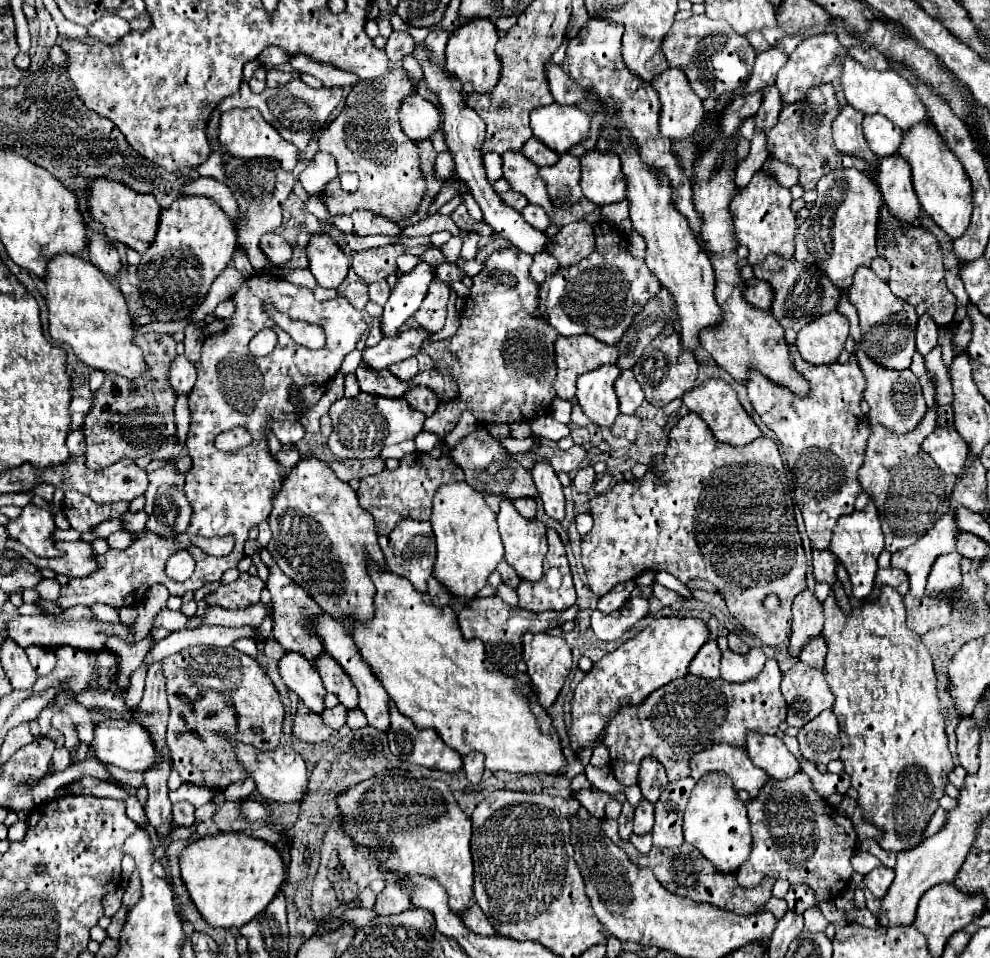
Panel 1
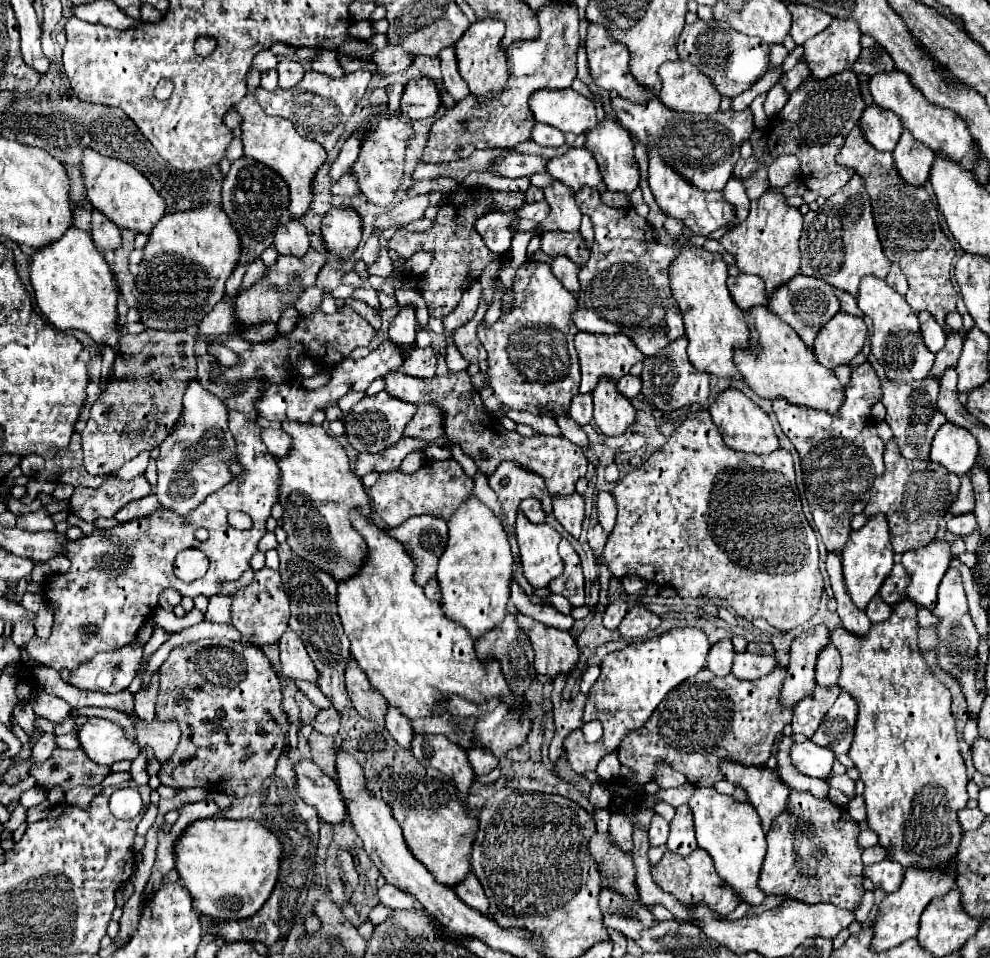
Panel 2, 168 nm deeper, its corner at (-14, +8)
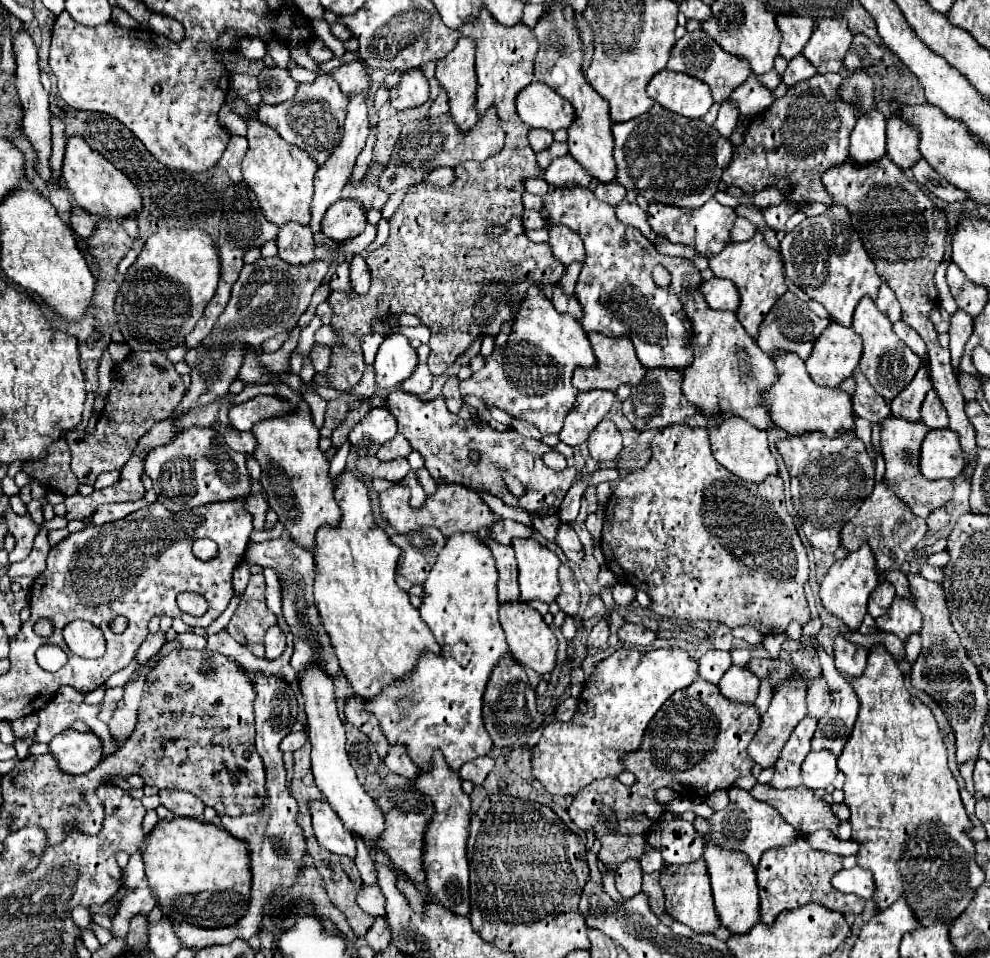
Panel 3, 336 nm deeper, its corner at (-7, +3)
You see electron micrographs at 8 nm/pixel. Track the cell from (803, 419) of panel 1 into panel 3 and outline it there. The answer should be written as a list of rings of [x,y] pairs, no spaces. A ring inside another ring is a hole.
[[[819,433],[789,437],[777,443],[791,477],[793,507],[801,521],[803,533],[813,547],[823,553],[835,553],[843,525],[855,517],[863,499],[875,485],[875,465],[869,459],[863,441],[855,433],[827,439]]]

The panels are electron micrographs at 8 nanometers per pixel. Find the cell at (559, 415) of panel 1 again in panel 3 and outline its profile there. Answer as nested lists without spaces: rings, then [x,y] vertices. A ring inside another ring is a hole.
[[[587,391],[579,393],[571,413],[565,417],[565,425],[559,439],[569,447],[581,447],[589,433],[605,419],[615,401],[613,391]]]

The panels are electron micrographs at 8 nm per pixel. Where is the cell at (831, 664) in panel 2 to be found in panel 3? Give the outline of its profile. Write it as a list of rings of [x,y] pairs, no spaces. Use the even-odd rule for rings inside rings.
[[[823,675],[811,679],[811,685],[807,687],[807,715],[821,719],[831,705],[831,695],[829,687]]]

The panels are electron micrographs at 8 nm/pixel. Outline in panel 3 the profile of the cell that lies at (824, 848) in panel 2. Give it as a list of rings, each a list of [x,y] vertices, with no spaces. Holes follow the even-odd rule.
[[[801,835],[787,847],[765,851],[763,859],[755,871],[757,873],[757,885],[759,885],[759,899],[761,899],[761,921],[765,925],[769,925],[771,921],[777,919],[777,915],[781,911],[795,909],[795,907],[801,907],[801,905],[811,903],[811,901],[821,903],[827,909],[839,911],[839,913],[847,913],[847,911],[861,913],[861,909],[865,905],[863,899],[833,889],[831,877],[839,869],[841,869],[841,857],[839,855],[831,855],[831,853],[811,849],[811,845]]]

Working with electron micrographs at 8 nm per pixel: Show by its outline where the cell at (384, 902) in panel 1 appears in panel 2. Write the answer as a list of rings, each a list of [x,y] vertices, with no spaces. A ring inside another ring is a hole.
[[[384,884],[380,890],[378,890],[378,898],[384,906],[396,910],[396,908],[402,908],[402,910],[410,910],[414,908],[414,898],[410,898],[410,894],[398,890],[396,886],[390,886],[390,884]]]

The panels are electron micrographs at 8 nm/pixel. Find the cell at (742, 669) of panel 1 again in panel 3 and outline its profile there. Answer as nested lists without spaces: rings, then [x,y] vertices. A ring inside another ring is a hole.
[[[733,665],[719,681],[719,691],[733,703],[753,705],[759,693],[759,679],[747,667]]]

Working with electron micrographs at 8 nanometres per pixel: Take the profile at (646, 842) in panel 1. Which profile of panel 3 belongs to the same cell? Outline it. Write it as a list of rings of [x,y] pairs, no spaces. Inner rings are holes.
[[[645,873],[643,875],[643,891],[649,895],[649,905],[657,909],[665,909],[663,889],[659,885],[659,873]]]

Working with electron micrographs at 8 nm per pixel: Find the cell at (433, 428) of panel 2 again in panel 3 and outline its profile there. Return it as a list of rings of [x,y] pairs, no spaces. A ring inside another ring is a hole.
[[[397,433],[391,441],[387,441],[379,451],[377,451],[377,459],[379,461],[389,461],[389,459],[395,459],[395,457],[407,457],[411,453],[411,445],[407,443],[407,439]]]

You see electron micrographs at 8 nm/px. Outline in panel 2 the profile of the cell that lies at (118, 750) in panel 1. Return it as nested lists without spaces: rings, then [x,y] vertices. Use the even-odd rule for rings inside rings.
[[[90,718],[80,730],[82,750],[96,764],[114,764],[118,760],[134,760],[140,754],[140,744],[130,740],[118,724],[106,718]]]

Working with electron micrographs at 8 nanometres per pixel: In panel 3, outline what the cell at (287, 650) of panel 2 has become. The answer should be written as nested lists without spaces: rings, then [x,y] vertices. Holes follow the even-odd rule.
[[[275,625],[267,631],[263,645],[265,645],[265,657],[267,659],[277,659],[285,651],[285,635],[279,629],[279,625]]]

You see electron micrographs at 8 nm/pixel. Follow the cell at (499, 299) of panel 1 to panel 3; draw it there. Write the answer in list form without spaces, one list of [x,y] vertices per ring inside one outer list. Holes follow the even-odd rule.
[[[533,285],[513,321],[513,349],[509,349],[509,345],[503,349],[495,349],[493,355],[485,361],[485,367],[481,371],[473,373],[467,381],[461,381],[461,397],[475,395],[475,397],[483,399],[489,407],[499,407],[499,409],[507,411],[511,417],[523,419],[523,421],[535,425],[543,435],[559,433],[563,427],[563,419],[571,411],[571,407],[577,399],[577,393],[579,393],[571,385],[573,371],[579,367],[583,367],[583,369],[595,367],[595,363],[597,363],[597,359],[593,355],[593,349],[589,345],[587,333],[583,331],[581,323],[575,321],[571,315],[557,313],[553,303],[543,295],[543,291]]]

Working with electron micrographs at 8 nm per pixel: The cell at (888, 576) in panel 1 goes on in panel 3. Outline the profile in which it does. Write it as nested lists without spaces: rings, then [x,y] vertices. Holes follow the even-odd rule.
[[[881,583],[875,587],[875,591],[869,597],[869,605],[867,605],[867,613],[877,619],[881,615],[887,613],[887,607],[891,607],[895,599],[895,587],[891,583]]]

